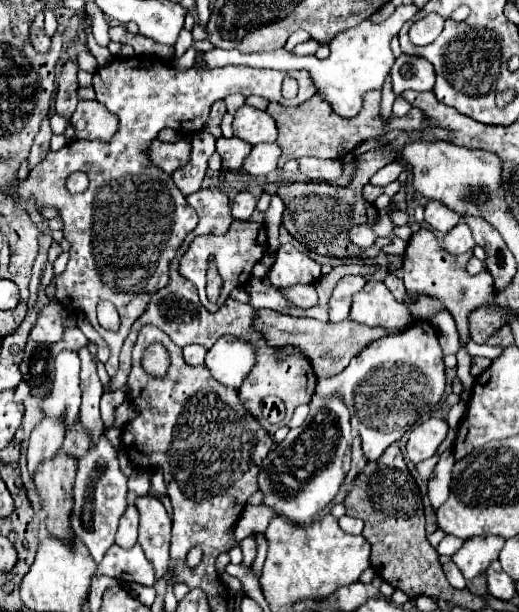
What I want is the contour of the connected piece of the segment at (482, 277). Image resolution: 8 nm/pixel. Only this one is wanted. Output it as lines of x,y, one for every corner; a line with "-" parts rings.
420,228
416,234
412,234
406,254
404,254
404,262
402,262
402,270
404,270
404,286
408,294
424,294
424,296
432,296
436,300
442,302
442,306
452,314
452,318
456,320
456,328
460,334
460,350
456,352
458,358
458,378
462,382
464,392
470,392
472,388
472,374
470,374
470,354
466,352
466,342
470,340
470,332
468,332
468,316
478,310
478,308
490,308
490,304
494,304
494,286
492,286
492,278
488,272
480,272
476,276
470,276
466,272
466,262
468,262
468,254
460,254
460,256
452,256
446,254
444,248
438,244
436,236
432,230
428,228

